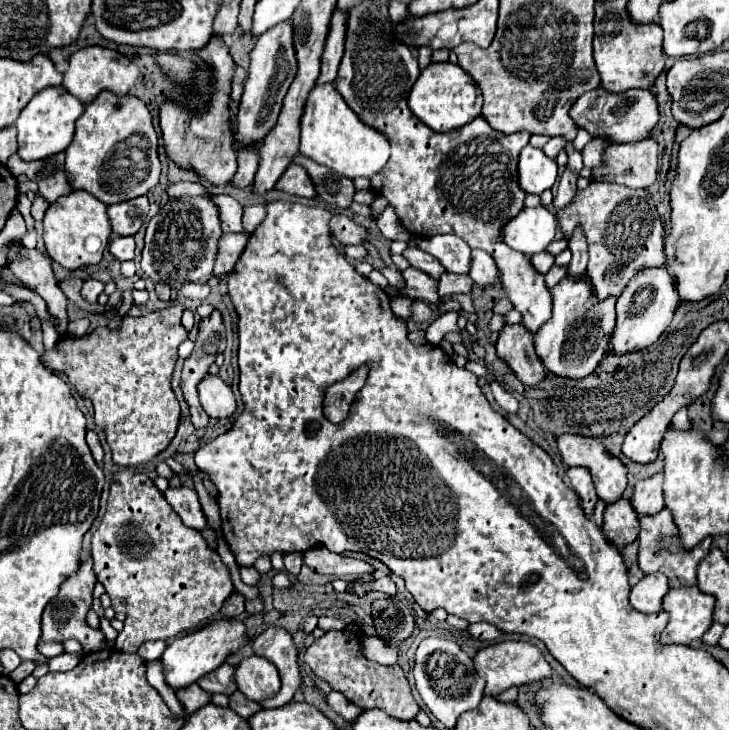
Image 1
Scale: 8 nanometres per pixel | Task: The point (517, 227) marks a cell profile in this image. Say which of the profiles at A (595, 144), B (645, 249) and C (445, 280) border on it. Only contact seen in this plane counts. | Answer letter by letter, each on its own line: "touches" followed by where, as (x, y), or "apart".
A: apart
B: touches (557, 220)
C: apart

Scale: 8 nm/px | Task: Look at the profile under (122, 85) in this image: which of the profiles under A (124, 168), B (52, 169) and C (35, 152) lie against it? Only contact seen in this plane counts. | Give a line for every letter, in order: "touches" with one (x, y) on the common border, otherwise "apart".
A: touches (108, 92)
B: apart
C: touches (72, 95)

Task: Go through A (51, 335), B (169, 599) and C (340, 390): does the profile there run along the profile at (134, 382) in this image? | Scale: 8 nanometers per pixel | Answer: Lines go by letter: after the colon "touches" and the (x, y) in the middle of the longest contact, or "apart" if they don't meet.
A: touches (55, 343)
B: touches (127, 467)
C: apart

